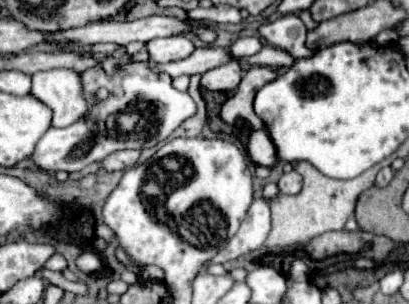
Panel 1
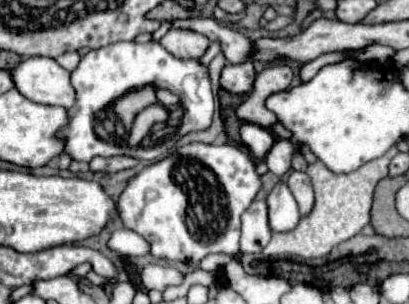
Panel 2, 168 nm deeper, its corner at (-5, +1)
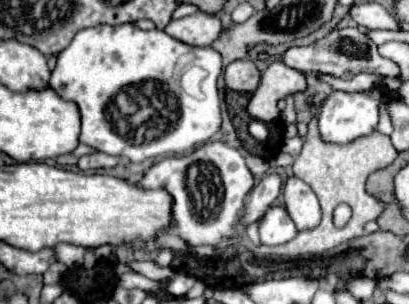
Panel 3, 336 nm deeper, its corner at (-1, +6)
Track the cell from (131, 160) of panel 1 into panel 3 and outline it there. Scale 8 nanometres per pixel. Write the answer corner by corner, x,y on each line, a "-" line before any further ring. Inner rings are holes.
94,152
94,154
82,156
78,160
78,166
80,166
80,170
96,170
96,168
112,168
118,162
120,162
118,156
110,156
110,154
104,154
104,152

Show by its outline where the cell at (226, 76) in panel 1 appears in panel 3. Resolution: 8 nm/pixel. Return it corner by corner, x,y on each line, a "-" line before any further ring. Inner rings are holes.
248,58
234,60
224,70
224,82
230,90
254,92
258,88
258,82
260,82
260,72
254,66
254,62

